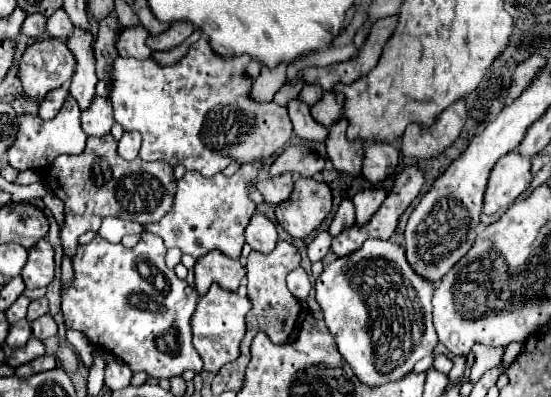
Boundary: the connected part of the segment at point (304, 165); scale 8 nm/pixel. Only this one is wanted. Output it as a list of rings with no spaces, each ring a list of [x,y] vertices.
[[[289,145],[281,155],[277,155],[269,173],[273,177],[281,173],[299,173],[301,177],[313,177],[323,169],[325,169],[325,157],[317,155],[305,145]]]

